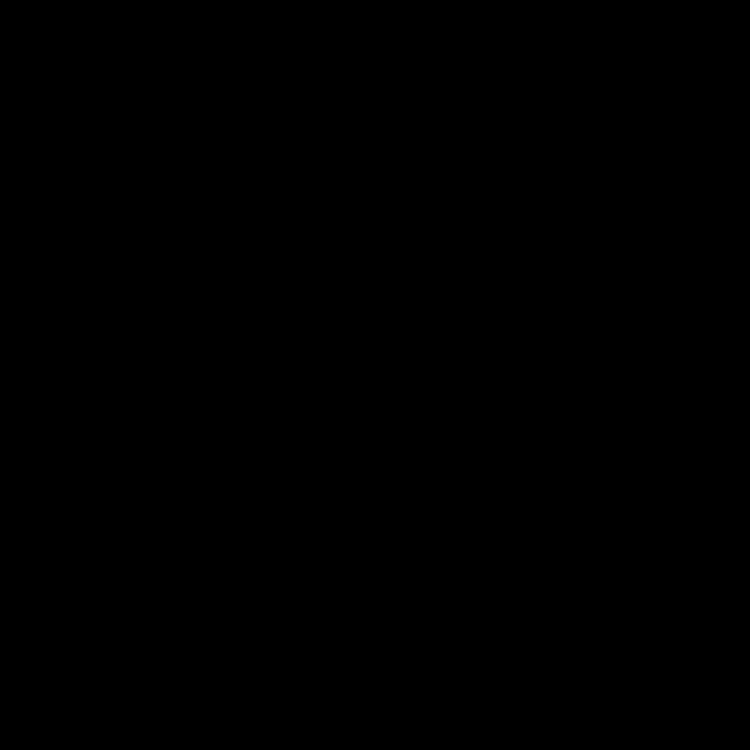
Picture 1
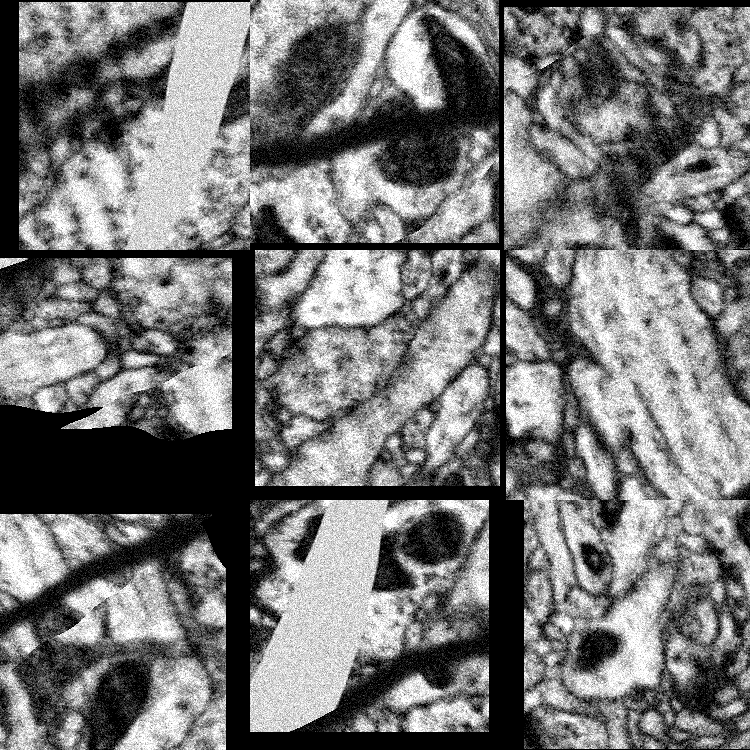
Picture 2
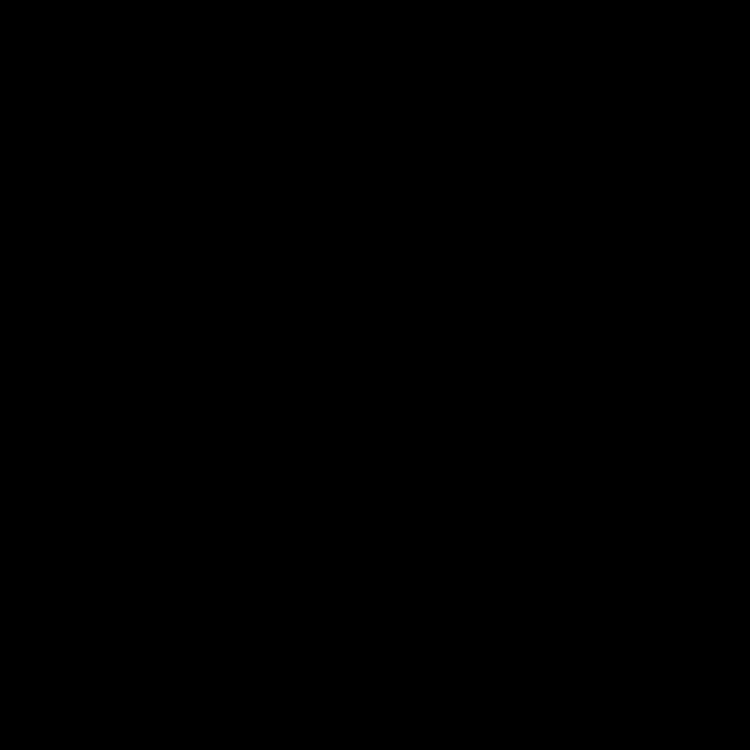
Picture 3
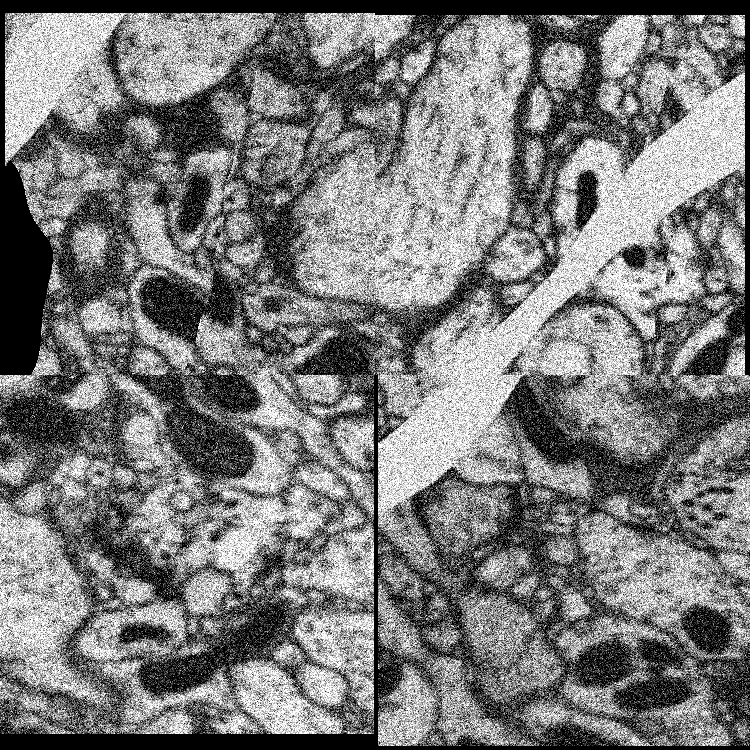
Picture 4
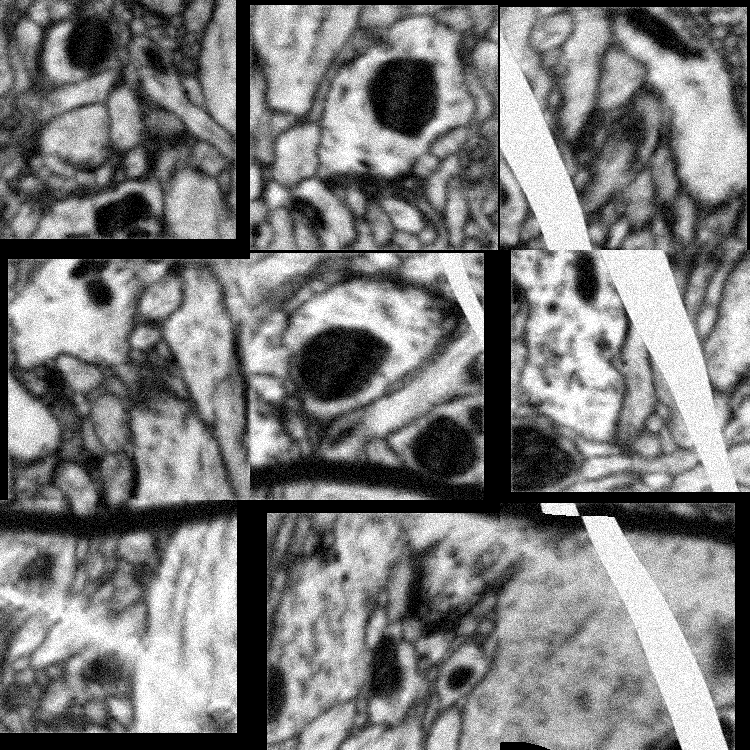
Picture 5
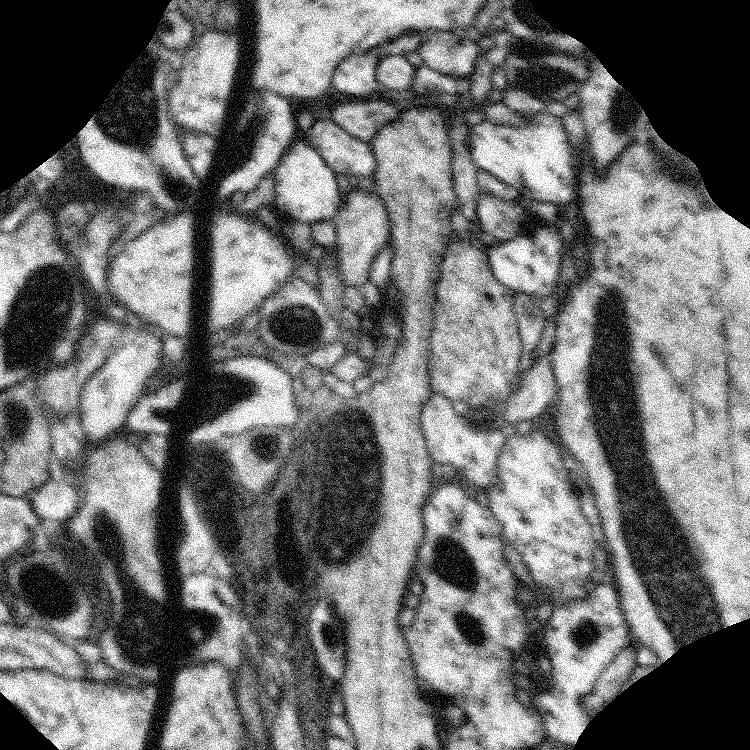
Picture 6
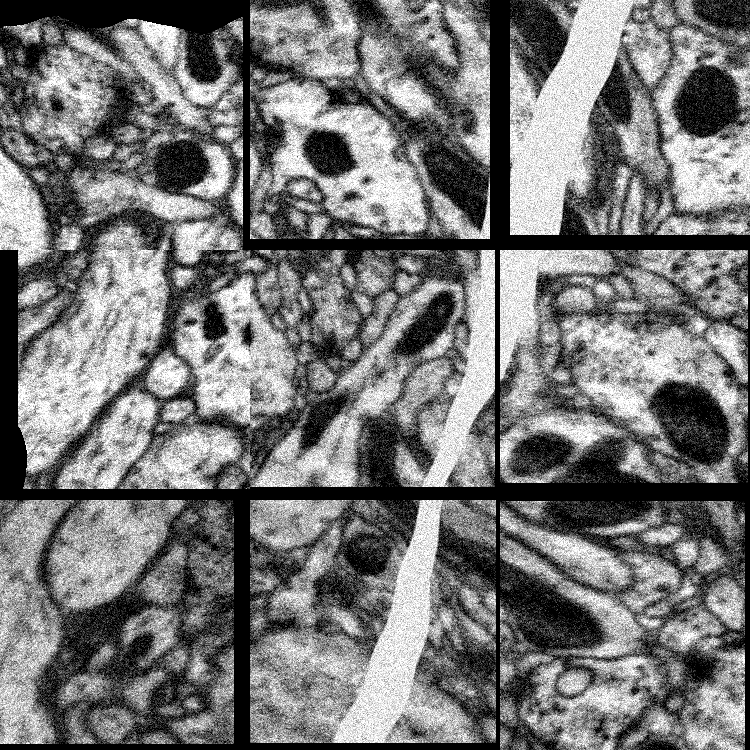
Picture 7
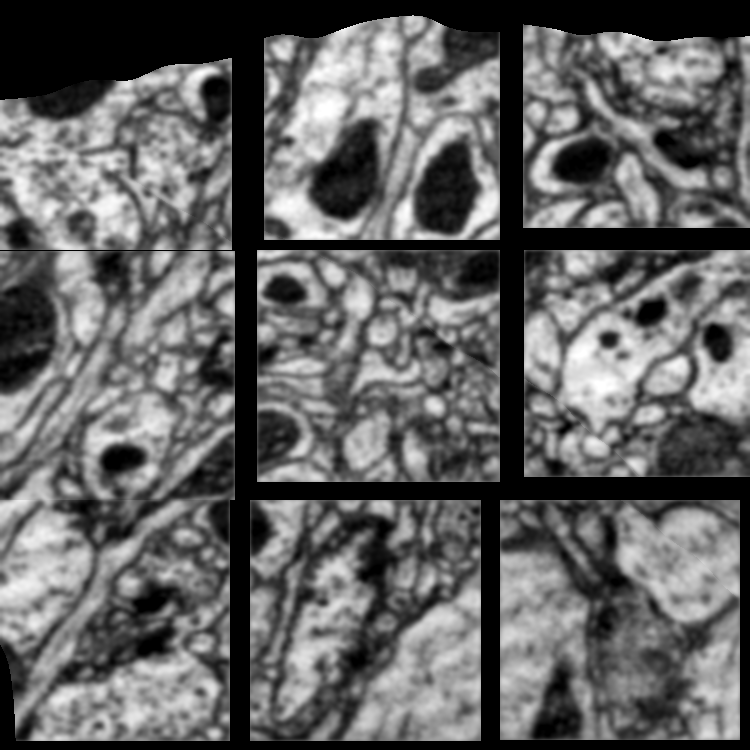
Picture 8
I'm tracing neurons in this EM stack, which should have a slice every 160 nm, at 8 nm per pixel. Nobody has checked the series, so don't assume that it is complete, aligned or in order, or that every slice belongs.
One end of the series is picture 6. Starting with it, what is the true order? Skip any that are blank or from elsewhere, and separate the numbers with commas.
6, 2, 4, 7, 5, 8

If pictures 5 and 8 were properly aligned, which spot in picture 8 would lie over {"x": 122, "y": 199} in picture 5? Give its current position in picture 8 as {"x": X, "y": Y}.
{"x": 657, "y": 294}

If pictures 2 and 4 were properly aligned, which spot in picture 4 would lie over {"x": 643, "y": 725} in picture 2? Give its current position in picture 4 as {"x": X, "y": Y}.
{"x": 144, "y": 364}

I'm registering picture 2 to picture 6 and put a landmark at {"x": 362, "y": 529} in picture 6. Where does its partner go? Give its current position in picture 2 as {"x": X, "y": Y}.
{"x": 258, "y": 100}

